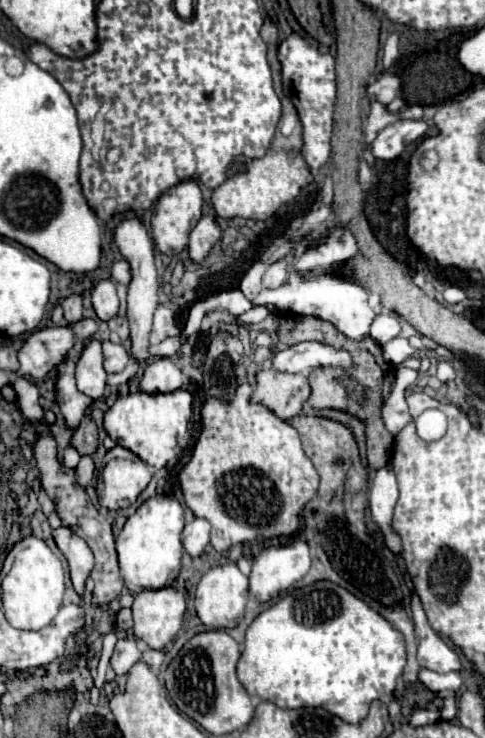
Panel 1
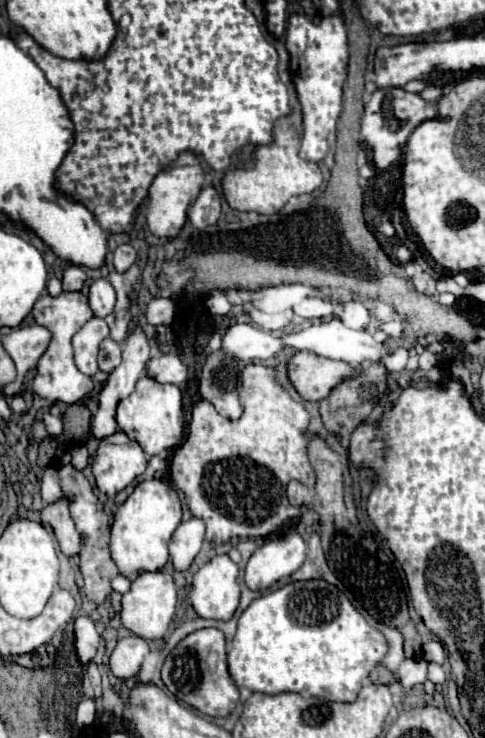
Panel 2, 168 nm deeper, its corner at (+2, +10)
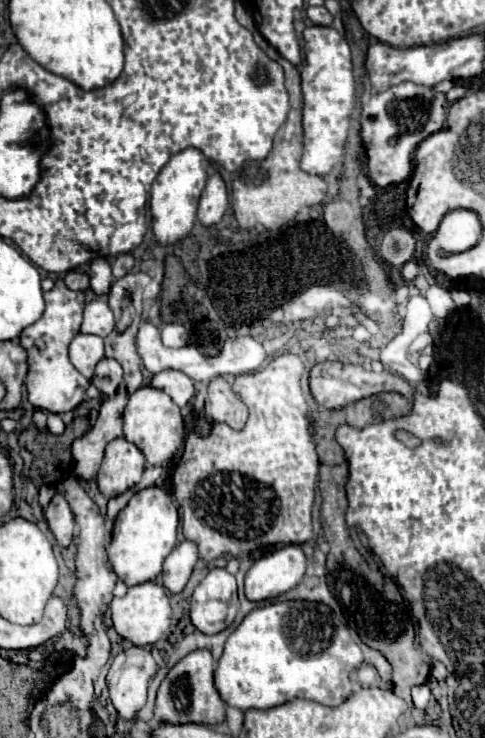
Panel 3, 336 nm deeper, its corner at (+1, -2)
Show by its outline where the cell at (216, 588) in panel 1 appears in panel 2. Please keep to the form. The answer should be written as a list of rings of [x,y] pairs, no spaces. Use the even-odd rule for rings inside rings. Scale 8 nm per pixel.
[[[213,556],[193,576],[189,600],[203,618],[231,620],[239,606],[239,566],[227,556]]]

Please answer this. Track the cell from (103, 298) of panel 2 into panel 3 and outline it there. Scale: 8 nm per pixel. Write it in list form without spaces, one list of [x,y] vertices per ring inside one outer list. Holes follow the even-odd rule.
[[[96,298],[84,308],[84,322],[80,332],[106,338],[114,330],[114,314],[104,298]]]

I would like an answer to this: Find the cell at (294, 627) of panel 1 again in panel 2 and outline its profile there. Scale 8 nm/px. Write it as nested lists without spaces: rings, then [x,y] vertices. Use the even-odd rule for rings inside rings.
[[[307,580],[291,582],[249,604],[249,608],[237,620],[237,632],[227,652],[227,666],[237,688],[249,688],[251,692],[271,696],[281,692],[299,692],[331,702],[353,702],[361,686],[367,684],[371,668],[375,668],[385,654],[385,636],[373,630],[335,586],[327,584],[325,580]]]

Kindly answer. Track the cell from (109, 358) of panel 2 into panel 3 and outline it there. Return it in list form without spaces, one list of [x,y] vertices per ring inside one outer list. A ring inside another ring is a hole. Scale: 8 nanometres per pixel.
[[[102,358],[96,366],[96,374],[92,384],[106,396],[114,396],[118,386],[122,384],[122,366],[114,358]]]

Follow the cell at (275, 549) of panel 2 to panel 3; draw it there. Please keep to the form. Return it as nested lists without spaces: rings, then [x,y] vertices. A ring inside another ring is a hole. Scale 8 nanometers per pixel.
[[[284,546],[272,554],[262,556],[248,570],[244,588],[246,598],[264,602],[276,598],[300,584],[306,572],[306,554],[300,546]]]

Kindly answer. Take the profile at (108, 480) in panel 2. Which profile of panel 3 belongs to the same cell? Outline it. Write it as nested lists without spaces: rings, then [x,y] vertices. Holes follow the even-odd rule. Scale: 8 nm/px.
[[[126,438],[112,440],[96,476],[98,488],[106,498],[116,498],[140,482],[144,474],[144,454]]]

